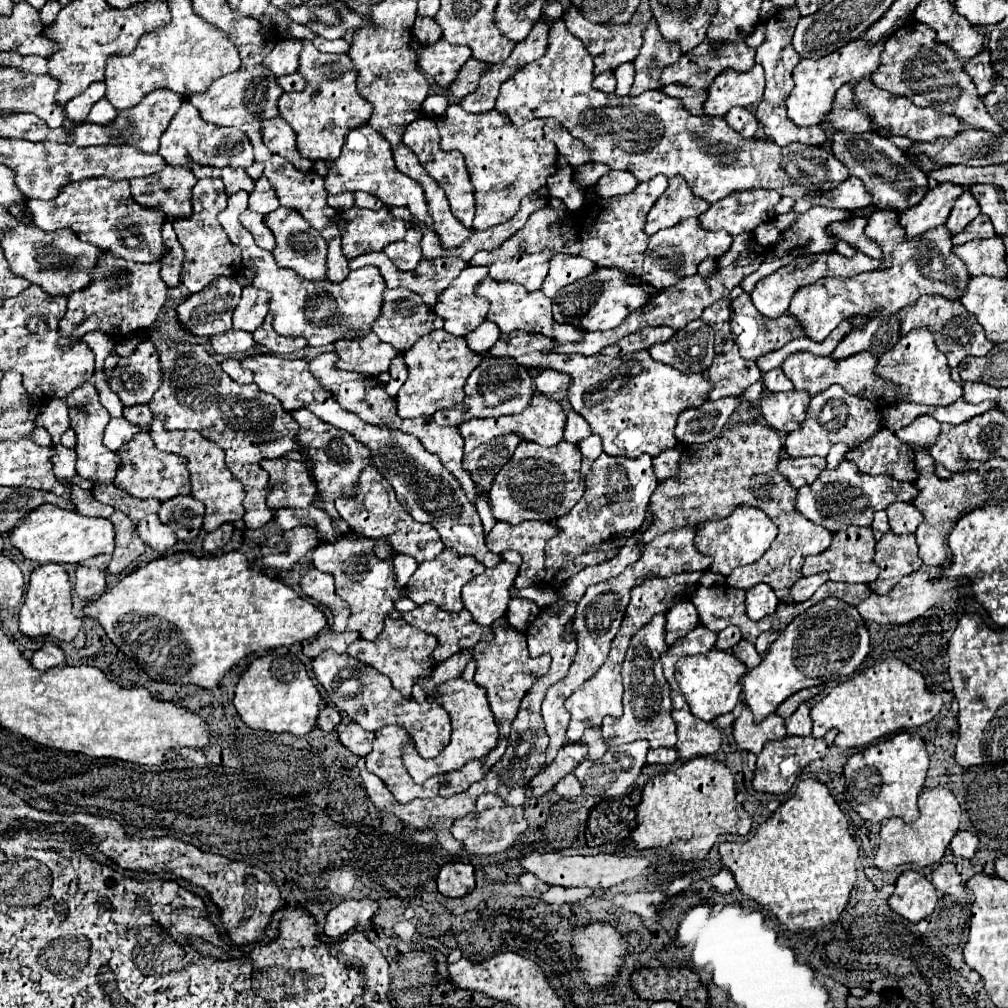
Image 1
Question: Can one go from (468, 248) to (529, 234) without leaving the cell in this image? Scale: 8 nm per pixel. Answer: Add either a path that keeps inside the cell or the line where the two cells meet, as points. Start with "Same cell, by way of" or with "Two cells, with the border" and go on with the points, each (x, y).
Two cells, with the border (469, 262), (478, 251), (493, 251), (500, 247), (500, 245), (503, 245), (506, 239), (509, 239), (525, 225), (528, 217), (534, 211), (546, 205)

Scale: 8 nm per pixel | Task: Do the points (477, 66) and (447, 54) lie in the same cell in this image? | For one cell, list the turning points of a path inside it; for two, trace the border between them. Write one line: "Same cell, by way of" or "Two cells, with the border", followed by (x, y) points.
Two cells, with the border (447, 90), (447, 88), (451, 86), (451, 82), (456, 78), (457, 72), (464, 66), (464, 63), (467, 63), (468, 59), (471, 58)

